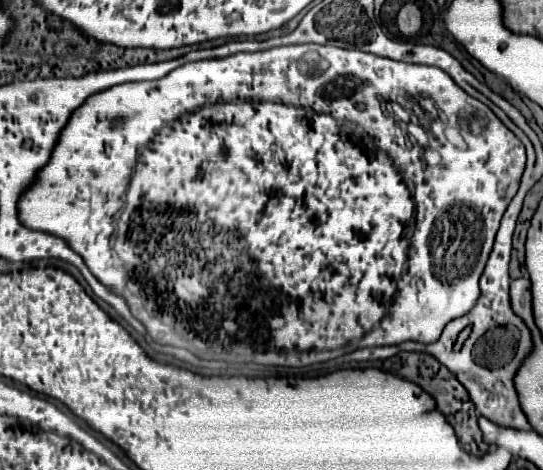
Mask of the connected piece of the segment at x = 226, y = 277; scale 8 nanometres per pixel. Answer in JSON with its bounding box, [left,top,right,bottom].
[19,44,525,366]

